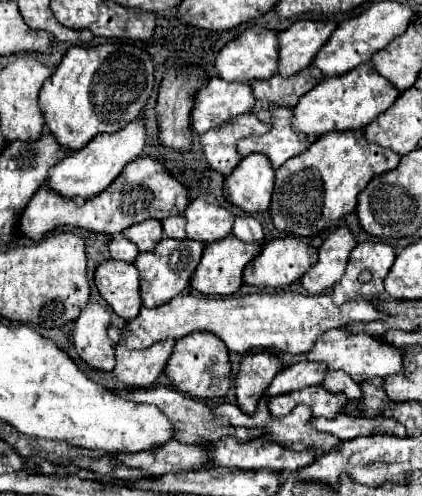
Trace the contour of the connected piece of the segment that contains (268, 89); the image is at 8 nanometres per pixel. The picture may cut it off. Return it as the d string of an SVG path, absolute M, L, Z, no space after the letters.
M308 66L300 74L294 74L290 78L282 78L276 73L267 80L253 80L251 87L256 104L252 112L261 122L269 124L271 120L268 119L271 119L271 114L269 108L266 110L262 107L266 106L264 102L270 102L270 105L273 106L292 106L294 108L298 98L310 92L310 88L314 88L322 78L324 76L318 68Z

